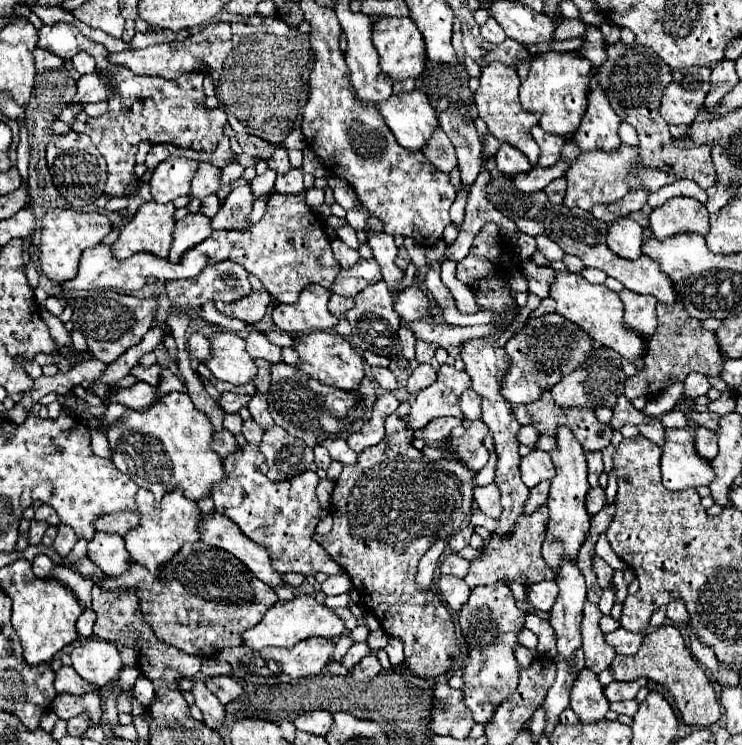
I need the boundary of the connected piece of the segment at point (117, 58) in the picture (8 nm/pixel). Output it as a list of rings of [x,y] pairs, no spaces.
[[[277,16],[265,18],[257,26],[247,24],[227,24],[213,22],[203,32],[193,34],[185,40],[175,40],[171,44],[155,44],[145,50],[129,50],[111,54],[111,62],[119,66],[127,66],[133,74],[141,76],[179,76],[183,72],[197,72],[201,68],[209,68],[209,74],[215,82],[215,96],[219,100],[219,108],[227,114],[227,122],[235,132],[247,132],[267,142],[283,142],[293,128],[301,126],[301,110],[309,98],[309,74],[315,62],[315,54],[309,48],[309,34],[301,34],[299,30],[291,30],[291,26],[283,24]]]

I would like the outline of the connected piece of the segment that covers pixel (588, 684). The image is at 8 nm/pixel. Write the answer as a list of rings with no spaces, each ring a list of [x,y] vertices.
[[[583,670],[571,688],[571,706],[569,706],[581,724],[595,724],[605,718],[609,702],[603,694],[603,686],[597,680],[597,674]]]

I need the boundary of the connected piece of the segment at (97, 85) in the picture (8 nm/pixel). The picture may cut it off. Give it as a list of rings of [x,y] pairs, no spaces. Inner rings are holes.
[[[89,74],[89,76],[81,76],[77,80],[77,92],[71,98],[69,104],[89,104],[89,102],[101,102],[109,96],[111,84],[103,82],[97,74]]]

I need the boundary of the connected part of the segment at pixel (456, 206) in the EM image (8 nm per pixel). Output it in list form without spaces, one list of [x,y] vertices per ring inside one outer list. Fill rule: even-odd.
[[[467,192],[459,194],[459,196],[457,196],[457,200],[455,200],[455,202],[453,202],[453,206],[451,206],[451,222],[453,222],[455,226],[461,226],[461,224],[463,224],[465,204],[467,204]]]

